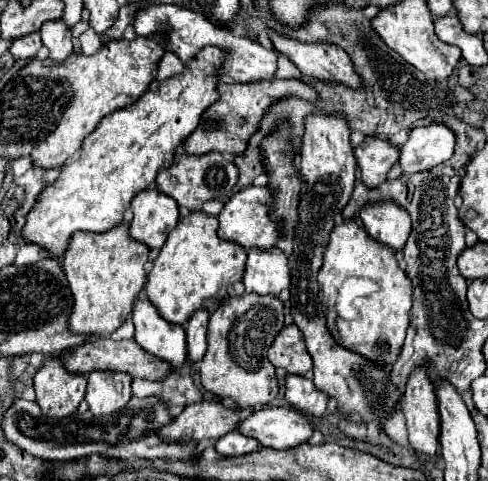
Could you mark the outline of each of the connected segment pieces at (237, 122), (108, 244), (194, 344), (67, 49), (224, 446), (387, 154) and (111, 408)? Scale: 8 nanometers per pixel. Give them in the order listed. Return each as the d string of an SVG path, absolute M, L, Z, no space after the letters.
M274 79L274 81L260 81L260 83L218 83L220 99L202 113L200 125L196 131L184 141L184 149L190 155L204 155L210 151L242 155L246 151L248 139L258 131L262 117L270 109L274 101L286 97L300 97L304 101L316 101L318 93L302 83L300 79Z
M122 221L104 233L74 233L64 253L64 273L68 277L74 307L70 315L70 329L82 335L102 335L116 331L132 313L136 295L146 283L144 263L148 261L148 247L128 237L128 223Z
M206 309L196 311L186 323L186 349L190 361L202 361L206 353L206 331L208 331L208 317Z
M62 19L46 21L40 29L40 35L42 35L42 43L50 49L50 59L64 61L72 53L70 29L66 27L66 23L62 23Z
M230 431L228 435L220 437L214 447L216 447L216 451L220 455L234 457L234 455L246 455L246 453L256 451L260 447L260 443L256 439L252 439L252 437L246 437L242 433L238 433L238 431Z
M366 137L354 155L360 167L360 181L372 189L386 181L386 175L398 161L400 153L386 139Z
M94 371L88 375L88 391L86 401L88 409L94 415L110 415L122 409L132 393L130 393L132 377L124 371Z

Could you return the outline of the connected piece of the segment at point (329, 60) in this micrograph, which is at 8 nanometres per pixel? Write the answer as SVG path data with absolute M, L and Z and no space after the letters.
M270 31L270 39L276 51L286 55L300 69L302 75L310 75L328 83L342 83L350 89L362 87L362 79L354 71L354 63L344 49L328 43L306 45L278 35L276 31Z

